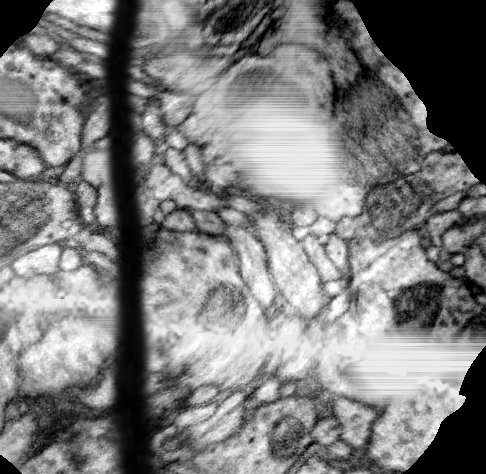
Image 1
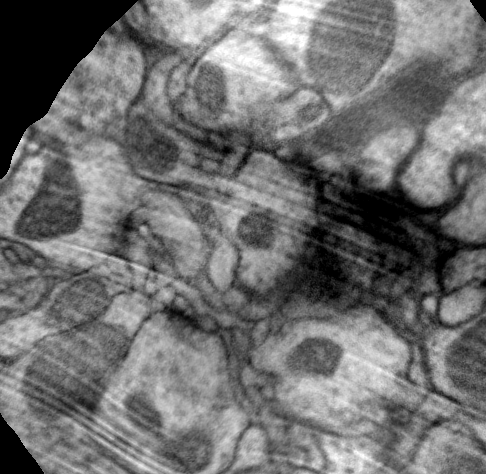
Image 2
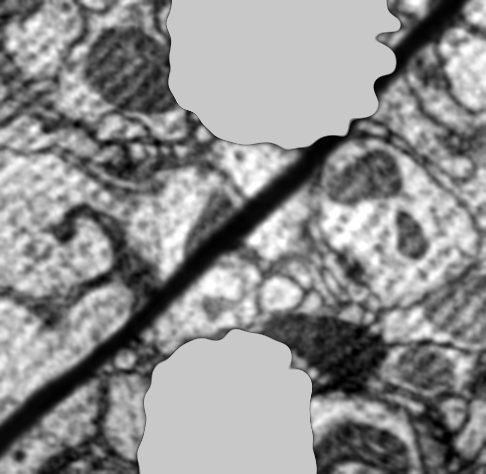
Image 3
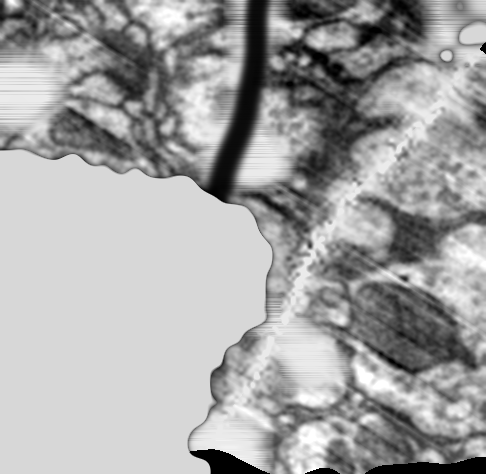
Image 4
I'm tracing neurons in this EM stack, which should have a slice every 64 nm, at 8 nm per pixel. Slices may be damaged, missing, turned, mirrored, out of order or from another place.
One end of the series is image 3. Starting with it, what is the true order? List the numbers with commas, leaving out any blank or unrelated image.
3, 4, 2, 1

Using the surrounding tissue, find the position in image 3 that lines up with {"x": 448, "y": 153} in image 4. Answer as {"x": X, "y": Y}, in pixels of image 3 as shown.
{"x": 11, "y": 227}

